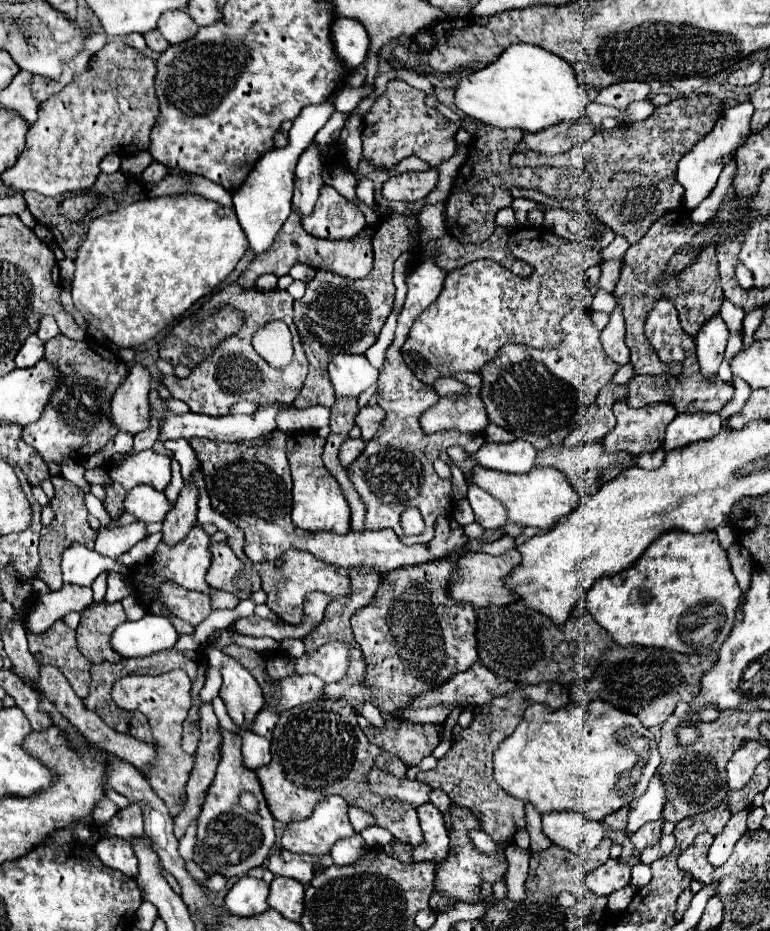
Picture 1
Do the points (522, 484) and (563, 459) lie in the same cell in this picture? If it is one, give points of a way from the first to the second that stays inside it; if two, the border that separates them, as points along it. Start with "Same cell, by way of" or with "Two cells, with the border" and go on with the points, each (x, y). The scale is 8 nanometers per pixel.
Two cells, with the border (536, 468), (556, 467), (559, 471), (564, 471), (573, 487), (584, 498)

